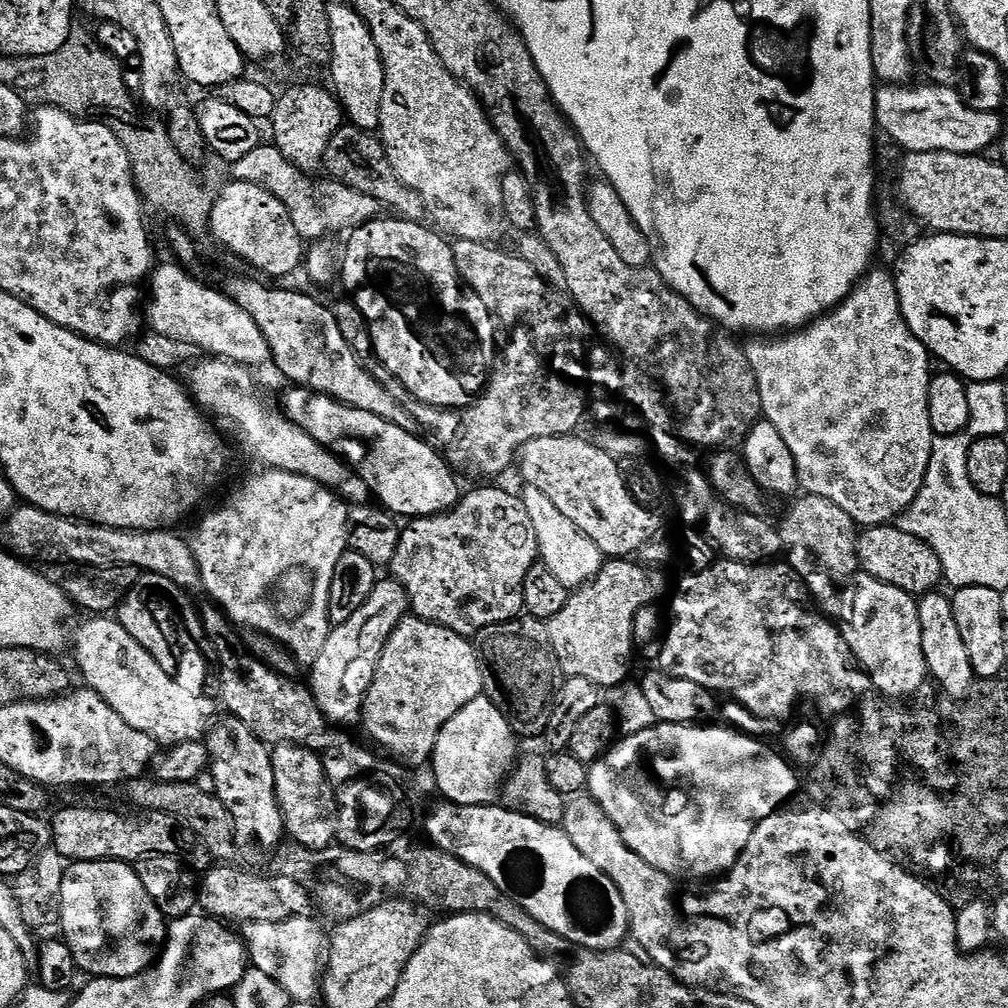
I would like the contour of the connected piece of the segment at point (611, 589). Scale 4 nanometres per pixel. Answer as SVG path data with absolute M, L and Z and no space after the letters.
M608 558L598 570L593 580L587 580L569 595L566 606L554 614L554 618L546 621L550 646L556 655L557 669L565 677L587 678L594 682L601 690L609 690L625 683L629 679L628 663L632 660L634 649L634 618L638 610L659 605L664 591L668 588L668 580L663 576L661 569L649 566L632 558Z

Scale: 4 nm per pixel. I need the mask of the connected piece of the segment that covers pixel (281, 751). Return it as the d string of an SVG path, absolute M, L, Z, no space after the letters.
M278 744L271 749L274 766L274 786L278 806L284 815L284 830L291 843L301 844L320 852L331 848L336 839L337 793L324 773L324 761L310 748L297 744Z

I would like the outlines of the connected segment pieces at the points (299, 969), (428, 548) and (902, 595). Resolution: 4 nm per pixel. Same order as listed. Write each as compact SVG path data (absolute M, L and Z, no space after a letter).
M312 916L290 917L286 922L254 922L242 928L251 967L272 978L297 1005L308 1004L322 992L322 965L326 960L326 932L315 924Z
M476 488L473 492L465 491L458 503L447 512L418 516L401 527L390 576L403 586L404 593L408 595L411 615L472 638L484 628L504 624L521 615L524 607L522 582L537 560L538 542L523 499L504 488Z
M857 574L843 589L842 604L843 600L838 627L846 638L846 646L850 646L860 667L867 672L871 687L896 702L903 701L903 696L914 695L930 676L926 654L922 654L917 597L873 576Z

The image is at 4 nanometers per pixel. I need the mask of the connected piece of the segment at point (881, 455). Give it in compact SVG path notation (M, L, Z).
M879 266L873 267L864 273L860 283L852 289L851 294L839 306L832 309L831 312L825 312L811 324L806 324L787 334L749 340L752 341L749 344L745 343L743 350L758 378L758 390L762 398L760 410L763 419L772 424L774 430L778 430L778 434L782 434L782 442L786 442L786 446L790 446L790 454L794 454L794 466L799 487L804 488L803 491L807 495L821 496L834 502L834 506L842 506L842 510L846 510L846 514L850 514L850 518L860 526L891 525L901 512L907 512L914 502L914 498L922 490L922 482L926 478L926 470L930 466L934 433L930 420L928 391L934 372L933 369L928 369L928 360L930 361L928 348L912 333L902 314L895 275L889 269L887 272L886 269L879 268Z

